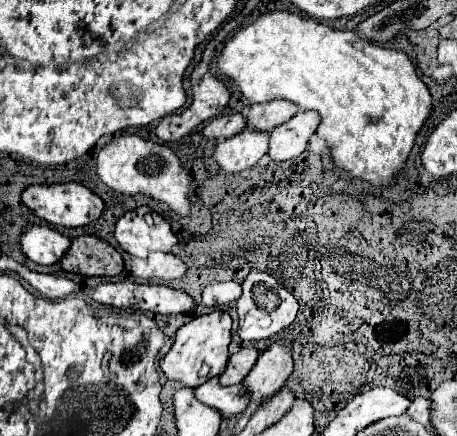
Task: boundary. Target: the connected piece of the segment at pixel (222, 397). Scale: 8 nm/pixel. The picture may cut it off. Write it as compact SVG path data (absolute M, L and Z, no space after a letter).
M209 378L205 384L195 388L195 398L215 410L221 412L223 418L235 416L247 408L247 400L239 396L241 384L223 388L219 384L219 378Z

